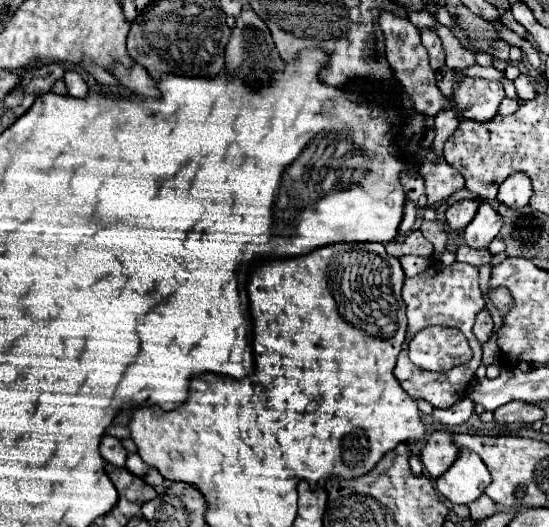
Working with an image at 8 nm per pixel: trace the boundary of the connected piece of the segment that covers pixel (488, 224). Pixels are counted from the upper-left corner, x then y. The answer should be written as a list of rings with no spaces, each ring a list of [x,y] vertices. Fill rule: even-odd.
[[[482,202],[478,214],[464,230],[464,242],[470,248],[488,250],[488,244],[498,236],[500,228],[502,228],[502,218],[498,216],[498,212],[488,202]]]

